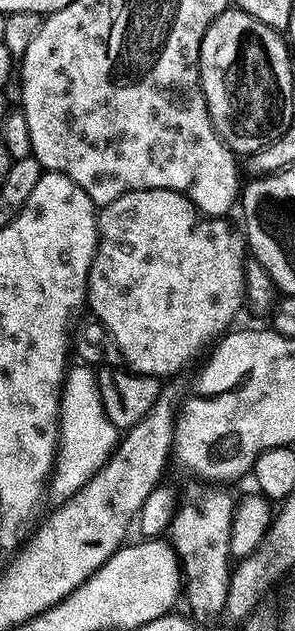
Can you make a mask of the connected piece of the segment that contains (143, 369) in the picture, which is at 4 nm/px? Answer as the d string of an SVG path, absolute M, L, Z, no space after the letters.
M138 189L132 193L121 195L115 201L102 206L97 213L99 227L99 243L95 247L95 258L87 276L86 304L91 305L94 320L99 321L107 329L108 338L123 352L123 357L128 361L136 373L145 377L158 377L166 379L170 373L175 373L182 367L183 361L191 360L202 345L207 344L217 333L222 334L228 328L227 324L239 313L239 308L244 308L243 300L243 262L245 260L245 241L226 225L226 220L214 219L204 216L196 209L195 204L188 199L186 192L177 189Z

